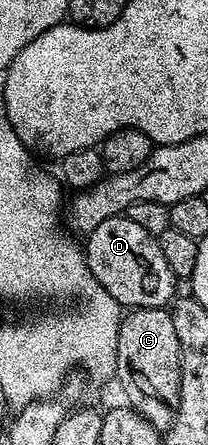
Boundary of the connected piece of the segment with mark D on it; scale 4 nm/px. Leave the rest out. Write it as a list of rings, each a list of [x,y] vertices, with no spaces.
[[[128,215],[111,216],[106,218],[106,222],[98,222],[96,229],[87,233],[86,240],[88,240],[88,244],[86,243],[88,265],[94,278],[98,278],[106,294],[110,294],[110,298],[117,300],[125,309],[168,308],[173,303],[177,295],[175,292],[178,277],[170,270],[165,256],[162,255],[159,239],[142,230],[142,226],[130,222]]]

